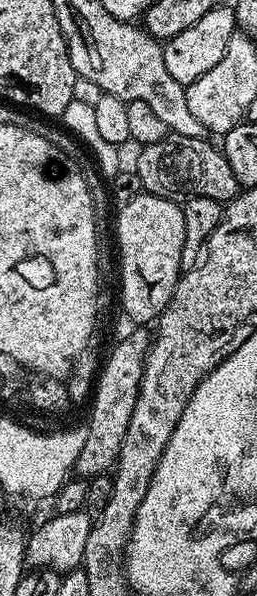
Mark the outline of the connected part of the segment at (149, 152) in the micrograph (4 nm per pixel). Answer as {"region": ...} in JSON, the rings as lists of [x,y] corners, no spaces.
{"region":[[[168,134],[166,139],[142,148],[135,159],[133,170],[140,175],[144,192],[162,199],[186,201],[193,197],[213,197],[220,201],[230,201],[239,194],[241,188],[229,161],[222,150],[206,138],[194,139]]]}

